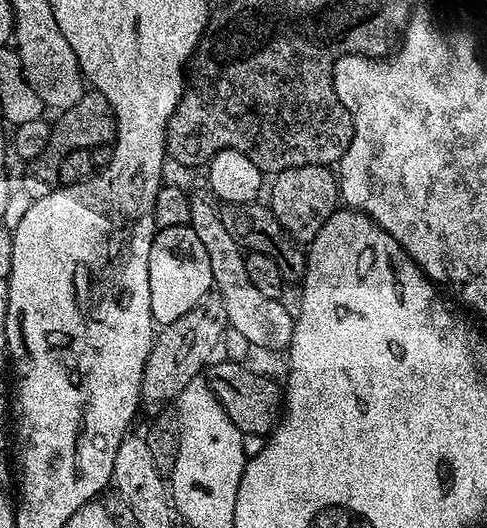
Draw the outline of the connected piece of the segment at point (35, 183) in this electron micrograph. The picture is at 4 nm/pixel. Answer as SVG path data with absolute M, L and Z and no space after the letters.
M85 94L74 106L63 109L57 116L60 117L52 124L50 142L46 142L42 154L23 165L24 177L20 184L29 201L46 198L46 194L54 194L54 190L61 187L62 166L71 152L92 149L99 144L112 144L116 139L116 116L106 98L98 94Z

